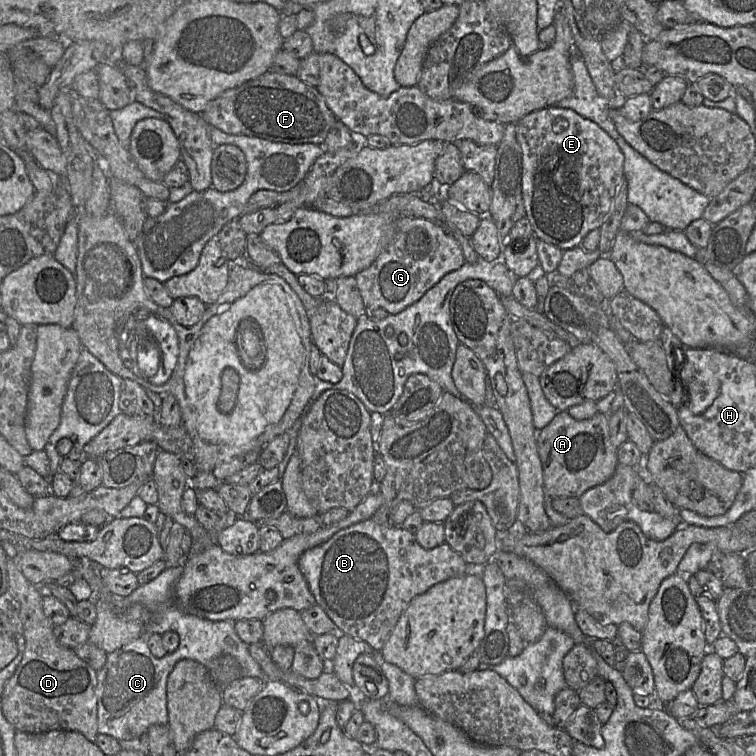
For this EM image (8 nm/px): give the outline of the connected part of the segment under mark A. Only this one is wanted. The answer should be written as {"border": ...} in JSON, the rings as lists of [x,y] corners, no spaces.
{"border":[[[567,411],[558,412],[552,422],[538,432],[537,447],[543,468],[544,491],[549,499],[579,499],[589,489],[608,481],[619,464],[618,449],[612,445],[610,439],[607,414],[597,413],[587,420],[575,420]]]}

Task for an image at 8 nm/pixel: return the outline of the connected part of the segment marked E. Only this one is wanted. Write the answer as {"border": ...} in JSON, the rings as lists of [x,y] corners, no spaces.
{"border":[[[549,106],[533,111],[516,124],[516,137],[522,150],[522,196],[534,235],[561,250],[580,246],[592,230],[600,229],[619,187],[624,182],[624,154],[599,125],[569,108]]]}

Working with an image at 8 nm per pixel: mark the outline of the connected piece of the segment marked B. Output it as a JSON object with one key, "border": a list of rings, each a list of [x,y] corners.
{"border":[[[372,518],[342,529],[323,544],[306,550],[300,556],[298,565],[308,583],[311,593],[315,597],[316,605],[319,605],[338,627],[340,631],[338,634],[339,638],[340,636],[348,635],[355,639],[362,640],[368,643],[374,651],[381,651],[393,629],[395,628],[400,616],[416,596],[425,593],[438,583],[465,575],[467,568],[467,563],[464,561],[461,555],[455,552],[447,543],[444,542],[436,548],[425,550],[418,544],[415,535],[411,534],[406,529],[403,529],[400,526],[387,528],[377,524]]]}

